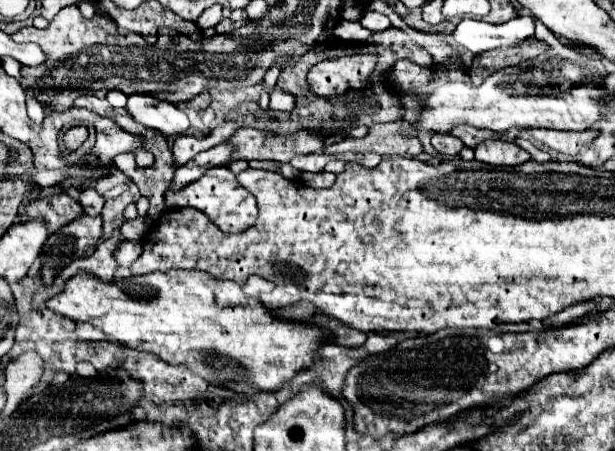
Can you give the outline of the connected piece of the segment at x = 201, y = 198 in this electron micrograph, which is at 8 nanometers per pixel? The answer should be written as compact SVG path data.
M226 166L208 168L200 180L194 180L190 184L178 188L176 192L172 188L168 188L164 192L164 202L166 202L166 208L182 208L182 206L200 208L224 232L242 232L242 230L250 228L258 216L256 198L246 188L240 186L236 176Z

